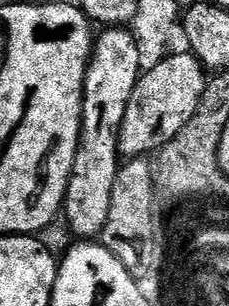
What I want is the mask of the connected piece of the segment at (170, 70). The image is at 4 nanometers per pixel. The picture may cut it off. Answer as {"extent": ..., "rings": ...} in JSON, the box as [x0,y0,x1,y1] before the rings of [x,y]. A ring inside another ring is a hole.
{"extent":[119,51,208,158],"rings":[[[192,51],[166,56],[152,71],[140,75],[137,86],[133,86],[129,106],[125,106],[125,122],[121,122],[119,131],[120,153],[127,158],[146,157],[149,154],[147,152],[158,153],[173,138],[177,138],[177,134],[181,134],[181,130],[185,130],[189,118],[193,118],[193,114],[197,114],[197,110],[201,106],[201,98],[207,89],[208,79],[208,69]]]}

